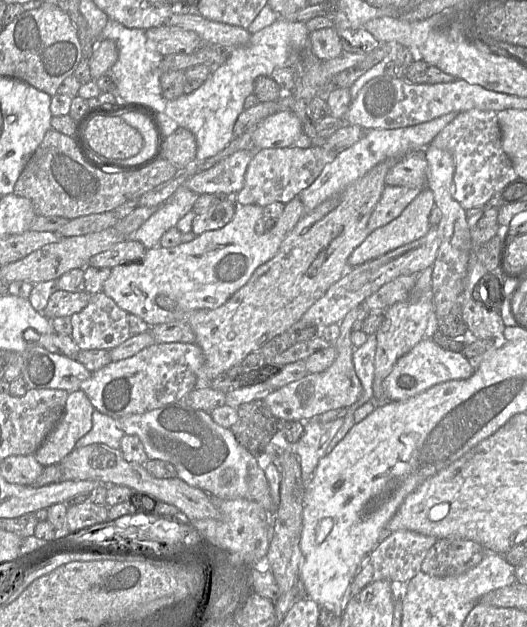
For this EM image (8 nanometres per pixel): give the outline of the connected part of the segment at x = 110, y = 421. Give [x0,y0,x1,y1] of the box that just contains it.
[76,409,124,449]

